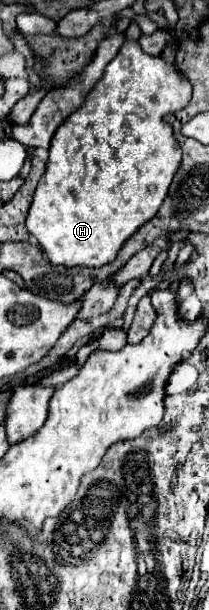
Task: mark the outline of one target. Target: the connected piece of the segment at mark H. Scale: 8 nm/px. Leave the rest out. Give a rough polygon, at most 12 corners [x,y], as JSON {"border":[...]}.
{"border":[[123,43],[55,131],[27,229],[93,269],[181,167],[173,63]]}

